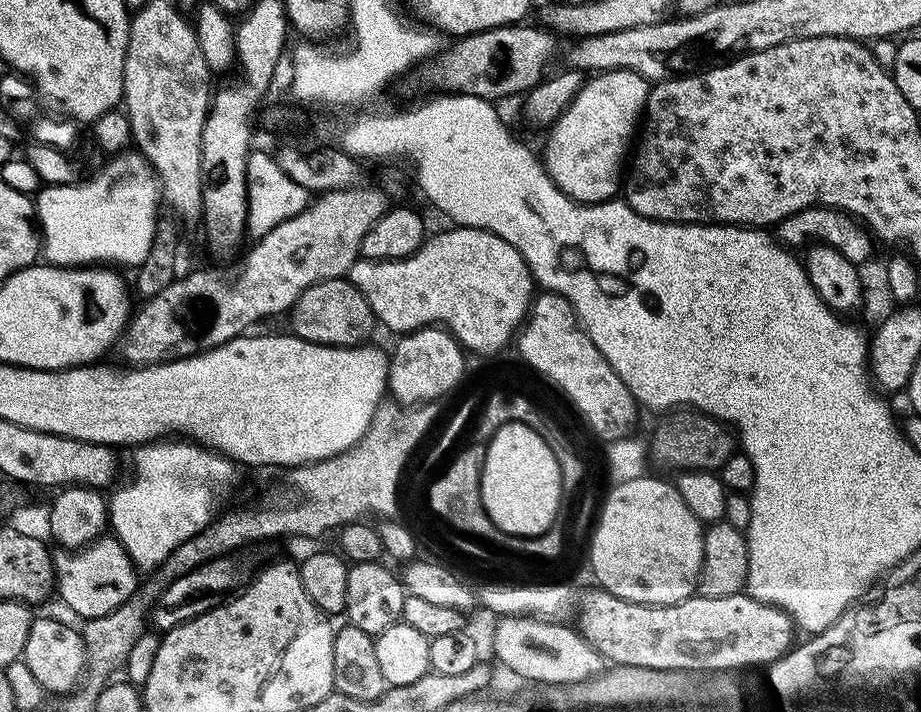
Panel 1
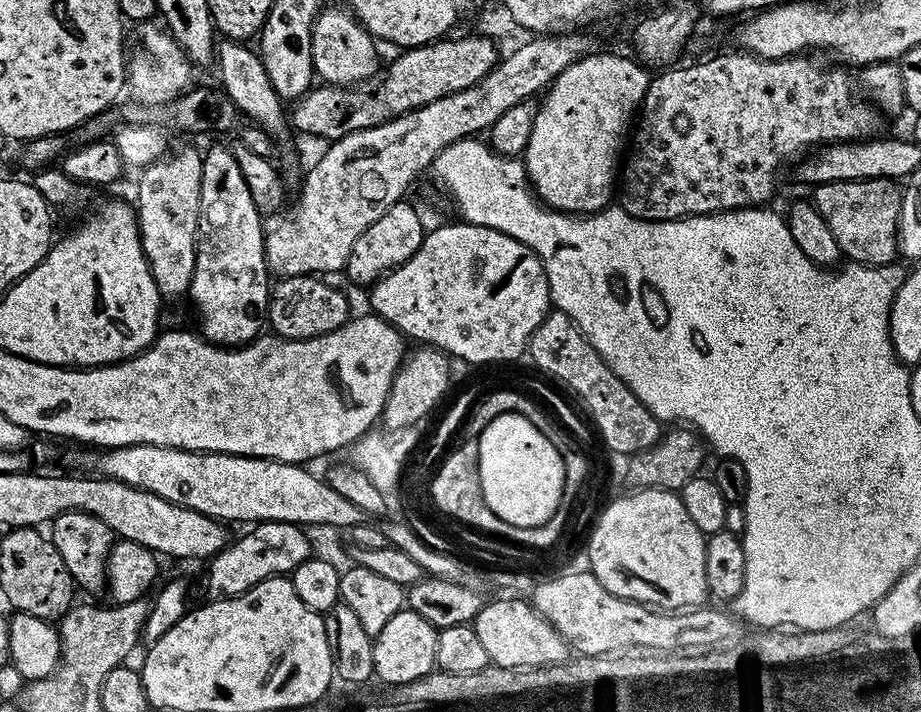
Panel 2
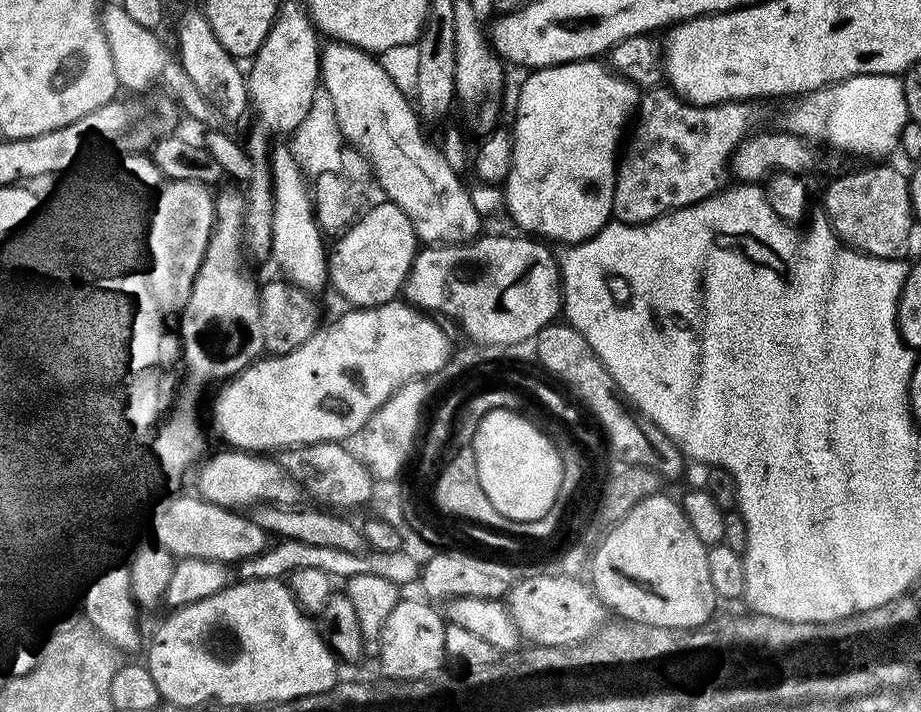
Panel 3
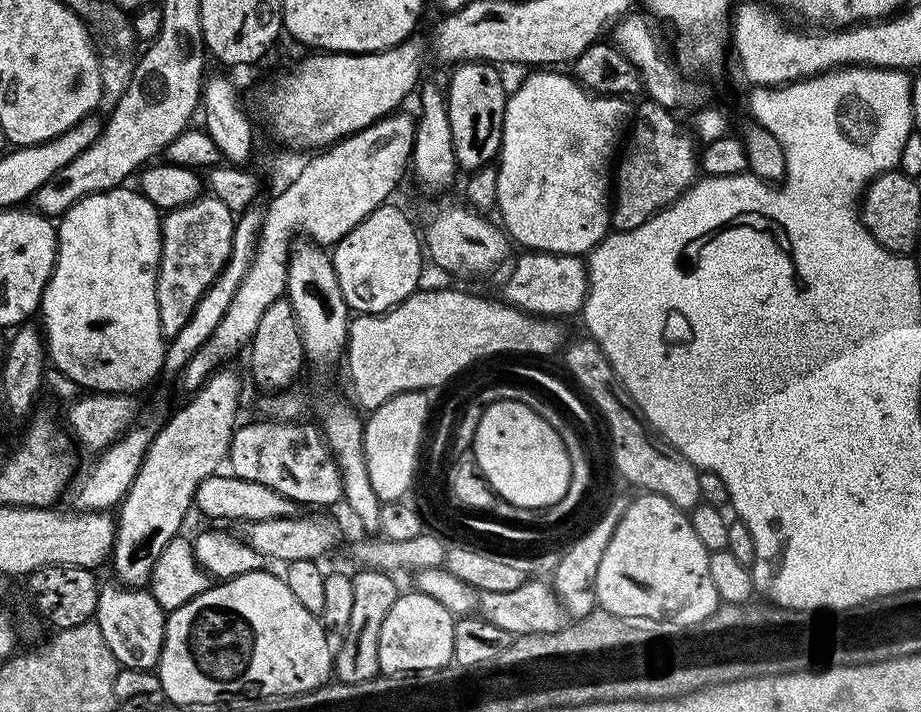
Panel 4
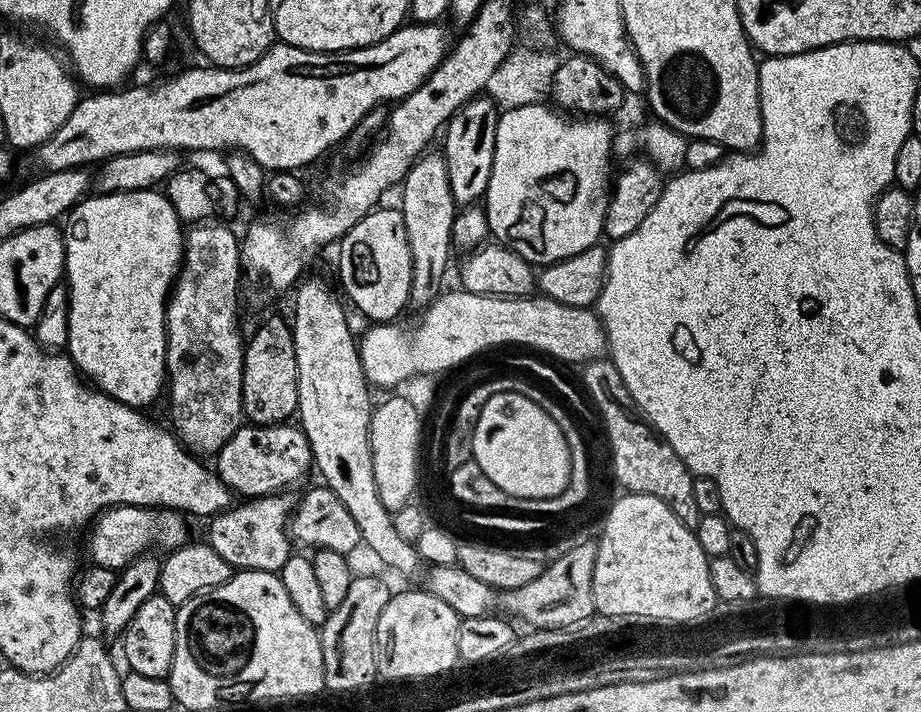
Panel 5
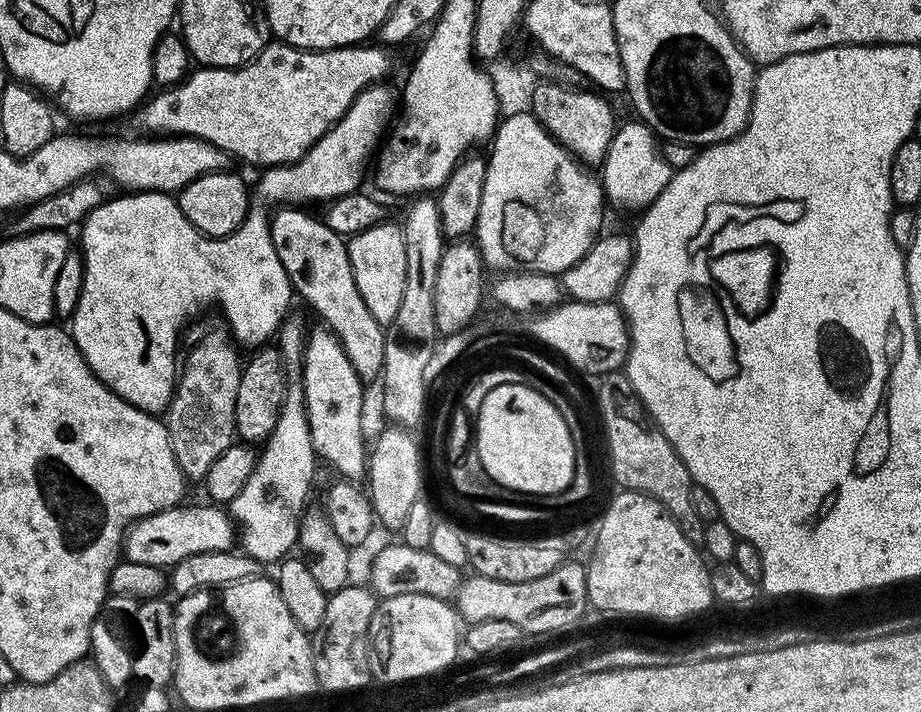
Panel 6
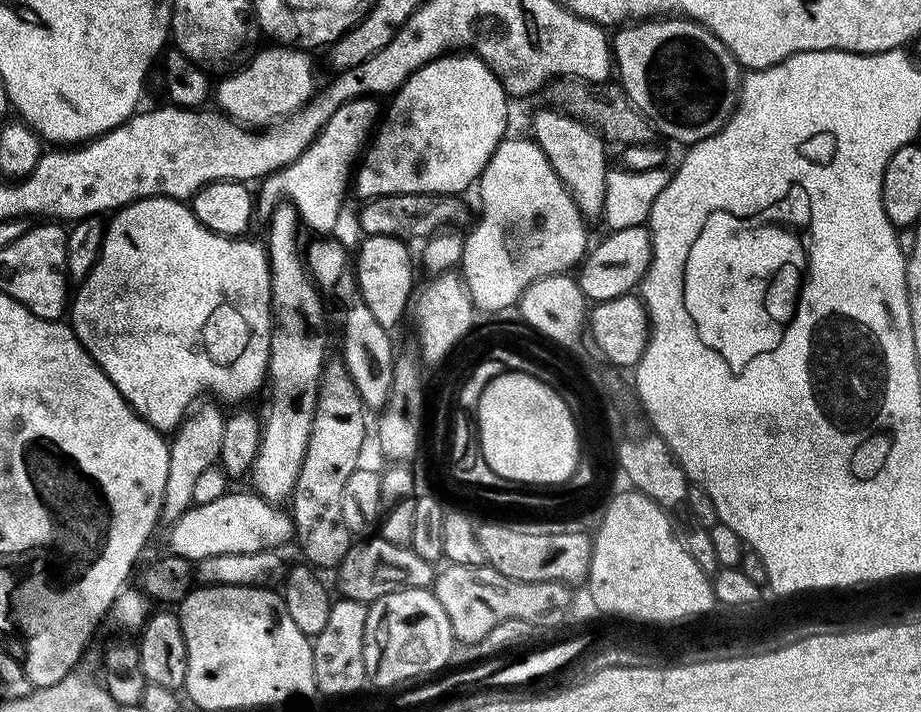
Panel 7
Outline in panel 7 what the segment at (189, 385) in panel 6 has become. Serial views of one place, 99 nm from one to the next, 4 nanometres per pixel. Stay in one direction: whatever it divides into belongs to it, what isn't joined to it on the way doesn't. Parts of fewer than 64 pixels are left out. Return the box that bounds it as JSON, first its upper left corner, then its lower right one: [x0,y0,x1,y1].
[160,403,225,525]

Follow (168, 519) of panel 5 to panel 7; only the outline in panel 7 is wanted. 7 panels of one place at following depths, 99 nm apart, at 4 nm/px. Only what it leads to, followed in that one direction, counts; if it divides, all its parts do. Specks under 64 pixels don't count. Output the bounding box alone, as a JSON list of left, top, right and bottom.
[168,490,294,562]

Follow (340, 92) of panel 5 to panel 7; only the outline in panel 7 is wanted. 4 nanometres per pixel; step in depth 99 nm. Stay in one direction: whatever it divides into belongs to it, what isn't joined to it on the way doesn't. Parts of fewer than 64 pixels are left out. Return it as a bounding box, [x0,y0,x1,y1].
[214,46,318,130]

